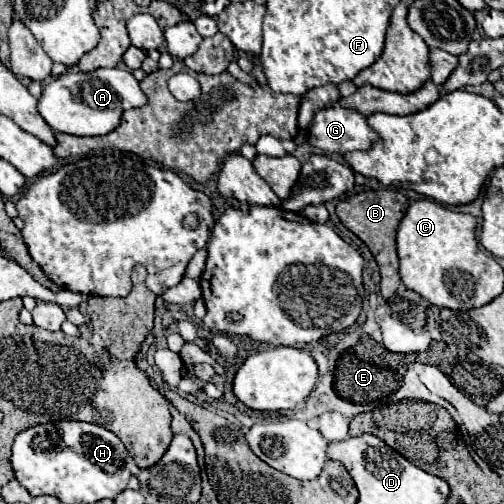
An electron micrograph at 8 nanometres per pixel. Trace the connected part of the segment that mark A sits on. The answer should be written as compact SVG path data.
M96 69L92 73L64 73L44 85L38 99L38 113L58 133L68 135L106 135L120 123L124 107L142 107L146 103L138 81L126 69Z

